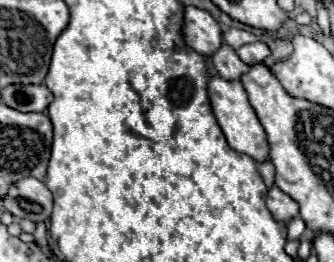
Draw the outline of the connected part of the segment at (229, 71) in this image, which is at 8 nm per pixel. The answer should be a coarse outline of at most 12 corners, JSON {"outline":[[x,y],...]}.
{"outline":[[226,43],[212,55],[226,81],[238,81],[250,69]]}

